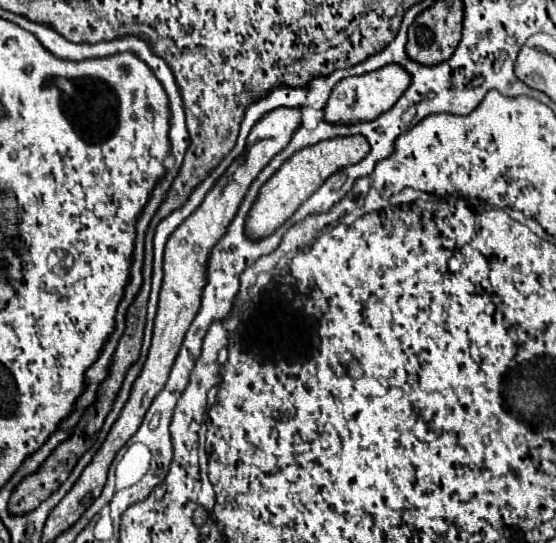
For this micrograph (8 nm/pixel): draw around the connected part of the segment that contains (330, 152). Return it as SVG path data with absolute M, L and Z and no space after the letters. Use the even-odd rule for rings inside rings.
M352 135L352 137L326 139L326 141L320 141L316 145L296 151L260 187L260 193L258 193L256 201L252 203L252 209L248 211L248 217L244 221L244 233L248 233L248 237L252 237L254 241L272 235L288 217L292 217L292 213L300 207L300 203L304 203L332 173L358 163L360 159L364 159L368 155L368 149L370 149L370 145L364 135Z

